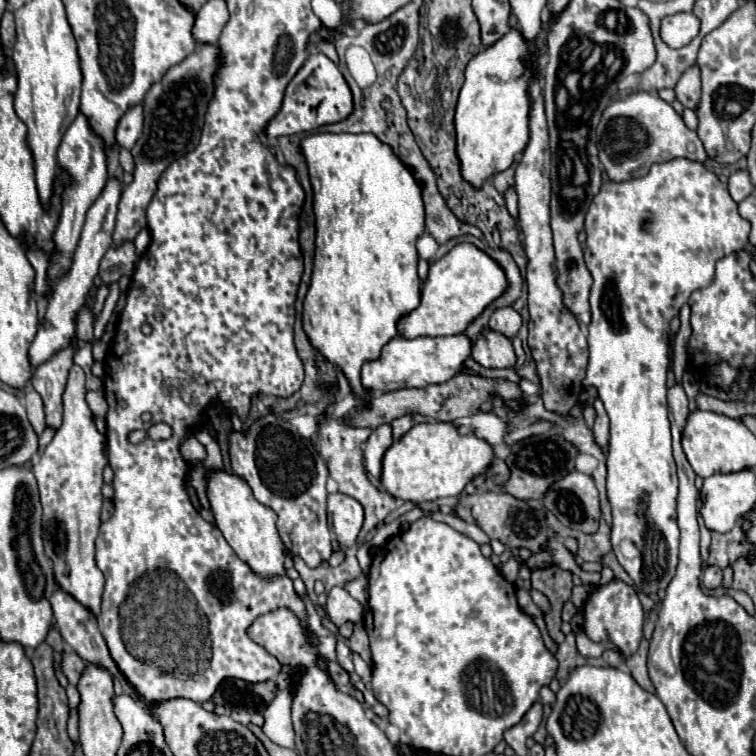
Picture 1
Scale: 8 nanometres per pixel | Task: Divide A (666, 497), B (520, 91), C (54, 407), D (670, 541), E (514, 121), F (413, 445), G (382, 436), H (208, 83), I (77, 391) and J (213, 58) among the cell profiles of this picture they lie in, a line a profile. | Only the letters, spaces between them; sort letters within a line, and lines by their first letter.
A D
B E
C
F
G
H J
I

